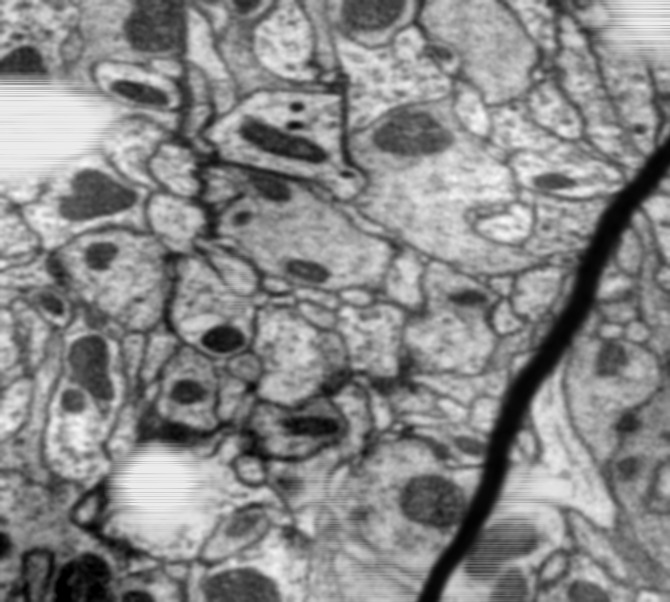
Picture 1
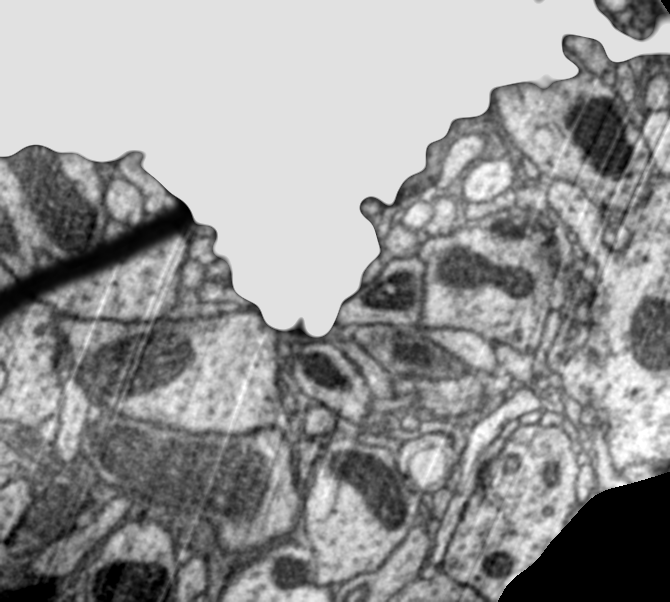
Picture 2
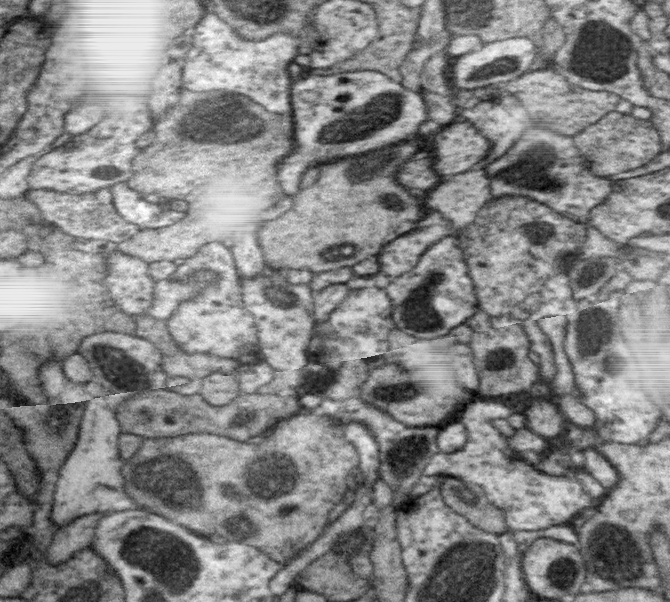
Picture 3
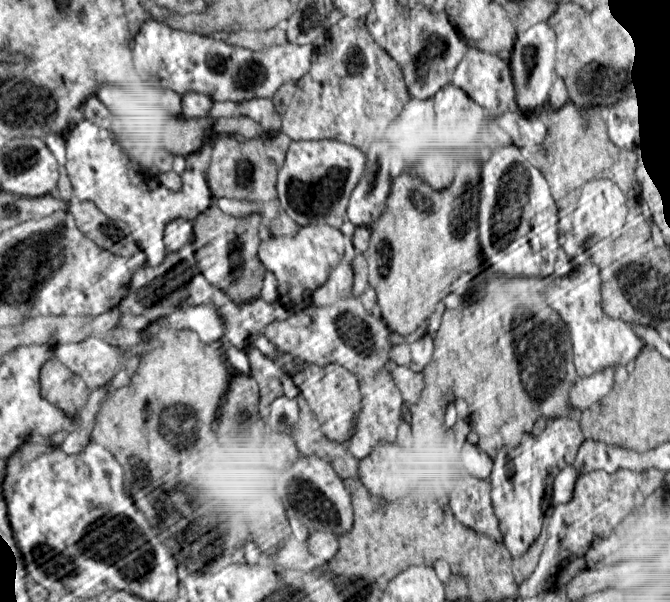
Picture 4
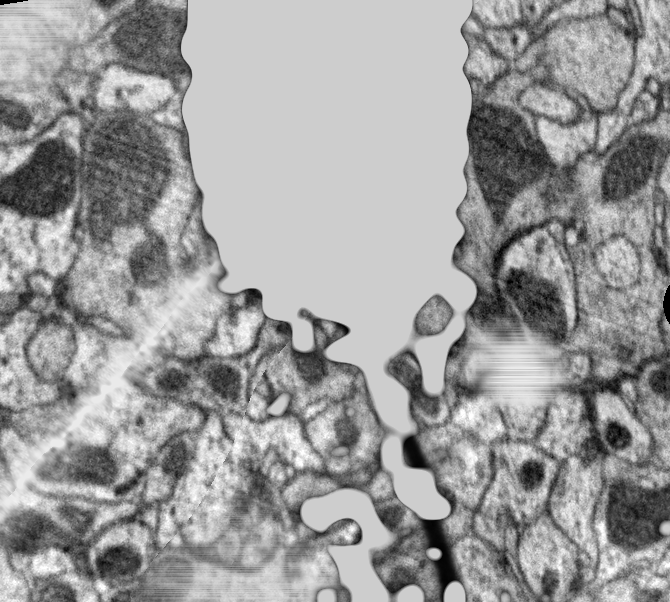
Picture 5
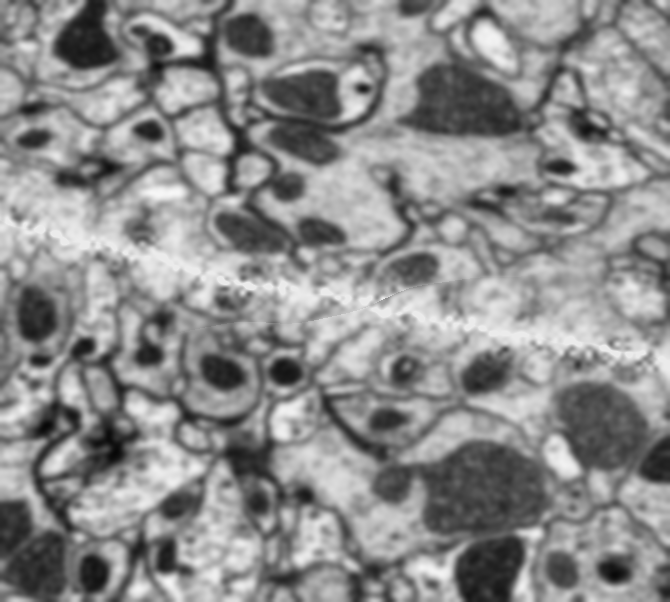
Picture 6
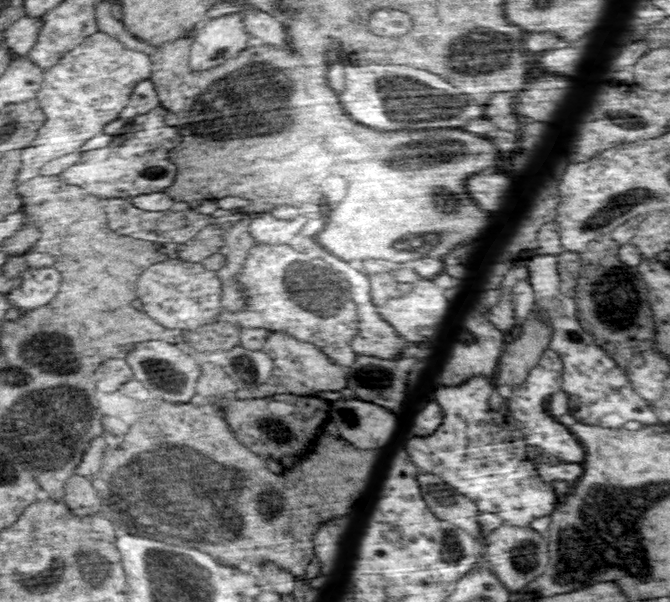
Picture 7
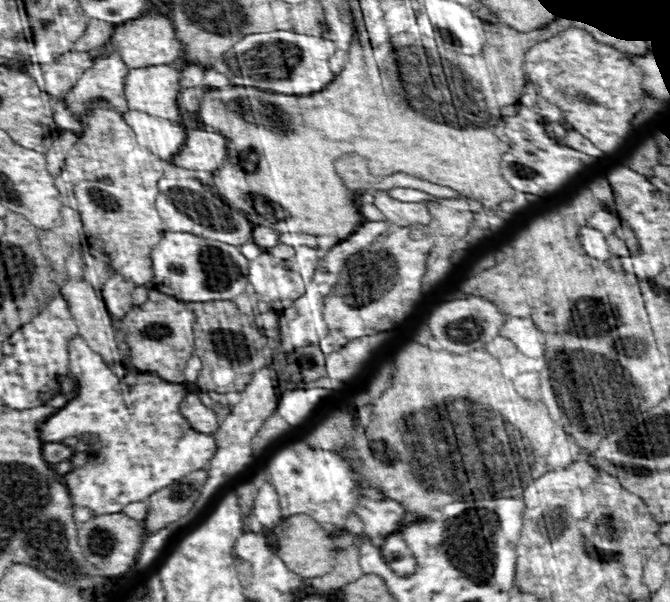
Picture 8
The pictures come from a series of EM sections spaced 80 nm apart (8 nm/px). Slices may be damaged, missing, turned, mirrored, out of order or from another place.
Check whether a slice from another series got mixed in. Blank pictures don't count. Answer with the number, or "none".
2

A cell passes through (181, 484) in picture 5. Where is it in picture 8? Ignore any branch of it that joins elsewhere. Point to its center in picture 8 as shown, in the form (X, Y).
(145, 444)

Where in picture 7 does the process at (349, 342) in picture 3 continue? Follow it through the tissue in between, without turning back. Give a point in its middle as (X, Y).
(414, 315)

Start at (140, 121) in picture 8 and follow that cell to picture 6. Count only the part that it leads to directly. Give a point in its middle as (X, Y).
(211, 175)

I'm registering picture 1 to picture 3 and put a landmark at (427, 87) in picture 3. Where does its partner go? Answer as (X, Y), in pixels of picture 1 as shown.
(204, 105)

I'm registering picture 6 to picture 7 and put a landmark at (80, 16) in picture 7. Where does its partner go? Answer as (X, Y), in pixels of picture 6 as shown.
(628, 11)

